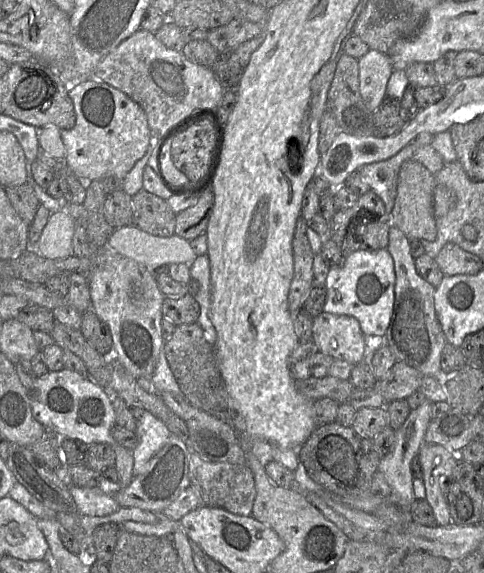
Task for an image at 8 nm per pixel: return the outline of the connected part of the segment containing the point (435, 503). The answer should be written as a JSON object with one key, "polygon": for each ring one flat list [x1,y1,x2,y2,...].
{"polygon":[[423,444,416,458,421,467,424,499,432,509,435,525,447,525,451,522,444,499,444,477,452,472,459,458,456,453,437,444]]}

